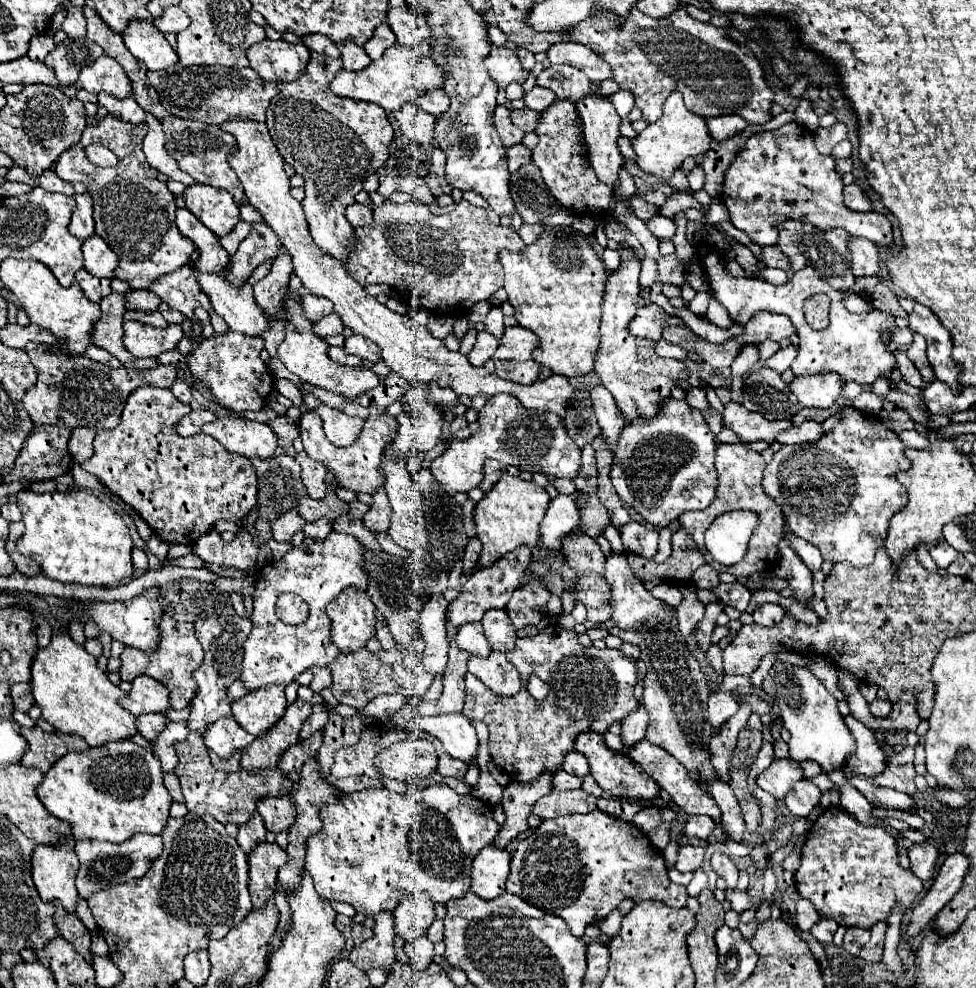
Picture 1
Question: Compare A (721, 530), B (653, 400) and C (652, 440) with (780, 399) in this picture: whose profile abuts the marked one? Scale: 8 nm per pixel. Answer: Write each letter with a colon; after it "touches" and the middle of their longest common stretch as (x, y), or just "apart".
A: apart
B: apart
C: apart

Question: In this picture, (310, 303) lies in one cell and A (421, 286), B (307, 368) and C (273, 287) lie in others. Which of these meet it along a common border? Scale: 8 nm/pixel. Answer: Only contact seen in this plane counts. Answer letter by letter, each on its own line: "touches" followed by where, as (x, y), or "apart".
A: apart
B: touches (303, 309)
C: apart

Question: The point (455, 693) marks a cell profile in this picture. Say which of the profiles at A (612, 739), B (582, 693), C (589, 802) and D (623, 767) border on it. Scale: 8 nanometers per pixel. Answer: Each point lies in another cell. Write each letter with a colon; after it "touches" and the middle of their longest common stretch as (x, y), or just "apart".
A: apart
B: touches (464, 692)
C: apart
D: apart

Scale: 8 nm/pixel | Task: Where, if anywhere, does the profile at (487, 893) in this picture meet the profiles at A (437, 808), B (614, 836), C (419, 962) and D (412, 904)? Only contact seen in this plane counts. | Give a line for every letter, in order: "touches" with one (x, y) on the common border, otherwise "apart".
A: touches (472, 863)
B: touches (508, 874)
C: apart
D: apart

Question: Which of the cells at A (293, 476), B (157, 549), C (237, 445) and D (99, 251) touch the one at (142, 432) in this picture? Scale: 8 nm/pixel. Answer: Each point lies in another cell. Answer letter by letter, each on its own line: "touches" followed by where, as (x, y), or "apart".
A: touches (257, 482)
B: touches (161, 540)
C: touches (225, 446)
D: apart

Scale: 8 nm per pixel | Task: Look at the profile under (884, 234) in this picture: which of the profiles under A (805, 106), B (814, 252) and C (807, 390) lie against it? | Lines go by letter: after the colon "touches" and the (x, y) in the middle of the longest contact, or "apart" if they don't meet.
A: touches (803, 126)
B: touches (809, 223)
C: apart

